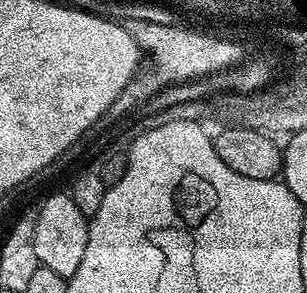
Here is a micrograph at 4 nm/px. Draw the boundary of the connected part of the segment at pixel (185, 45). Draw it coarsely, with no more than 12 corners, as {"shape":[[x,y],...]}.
{"shape":[[136,22],[144,56],[132,92],[147,97],[234,66],[238,48]]}

